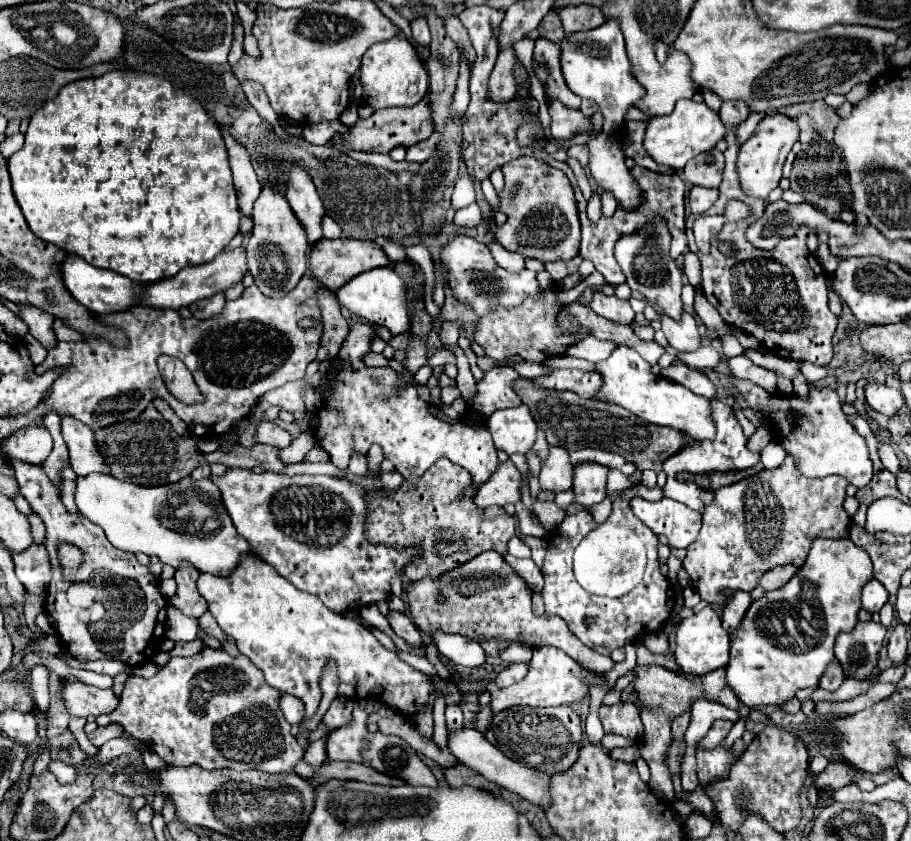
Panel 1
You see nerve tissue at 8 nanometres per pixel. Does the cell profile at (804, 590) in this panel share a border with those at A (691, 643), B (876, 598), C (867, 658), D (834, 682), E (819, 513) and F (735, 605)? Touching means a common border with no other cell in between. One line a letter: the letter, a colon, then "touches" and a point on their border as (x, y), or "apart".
A: touches (729, 650)
B: touches (861, 593)
C: touches (838, 635)
D: touches (824, 671)
E: touches (819, 537)
F: touches (743, 616)

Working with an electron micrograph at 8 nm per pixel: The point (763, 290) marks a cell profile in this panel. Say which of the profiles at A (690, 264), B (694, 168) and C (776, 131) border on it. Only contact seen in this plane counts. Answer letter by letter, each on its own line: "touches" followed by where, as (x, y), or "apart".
A: touches (699, 263)
B: touches (723, 170)
C: touches (739, 180)

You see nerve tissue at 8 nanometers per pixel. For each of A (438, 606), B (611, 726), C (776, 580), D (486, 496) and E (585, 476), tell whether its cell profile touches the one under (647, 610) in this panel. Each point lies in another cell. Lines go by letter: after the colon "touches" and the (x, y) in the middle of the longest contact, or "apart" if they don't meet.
A: touches (575, 635)
B: apart
C: apart
D: apart
E: touches (606, 482)

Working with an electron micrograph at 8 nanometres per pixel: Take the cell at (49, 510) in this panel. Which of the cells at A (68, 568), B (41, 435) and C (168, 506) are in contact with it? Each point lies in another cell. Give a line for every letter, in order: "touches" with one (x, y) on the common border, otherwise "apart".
A: touches (58, 559)
B: touches (26, 462)
C: touches (105, 534)

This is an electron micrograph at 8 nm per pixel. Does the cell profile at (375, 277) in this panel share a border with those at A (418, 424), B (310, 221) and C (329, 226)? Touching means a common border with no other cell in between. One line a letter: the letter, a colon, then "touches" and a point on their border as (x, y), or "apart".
A: touches (369, 321)
B: apart
C: apart

